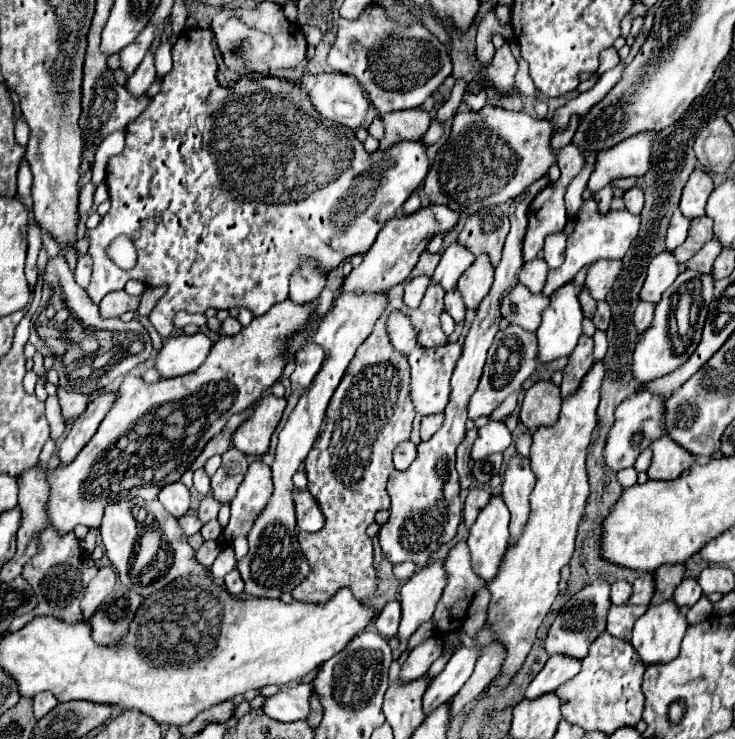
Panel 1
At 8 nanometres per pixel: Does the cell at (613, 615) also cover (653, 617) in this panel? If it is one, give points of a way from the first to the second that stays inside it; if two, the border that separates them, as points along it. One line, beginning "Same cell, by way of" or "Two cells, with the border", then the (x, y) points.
Two cells, with the border (629, 641), (632, 639), (633, 625), (636, 623), (636, 620), (640, 616), (642, 616), (644, 612), (646, 612), (647, 607)

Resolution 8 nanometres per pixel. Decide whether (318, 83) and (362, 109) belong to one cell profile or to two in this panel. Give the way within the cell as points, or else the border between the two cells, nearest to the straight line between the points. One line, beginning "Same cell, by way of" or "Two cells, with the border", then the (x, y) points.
Same cell, by way of (361, 107)

